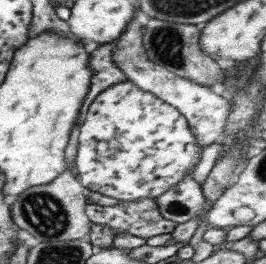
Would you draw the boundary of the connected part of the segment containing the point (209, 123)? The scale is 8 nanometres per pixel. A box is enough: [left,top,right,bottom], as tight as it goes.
[113,16,231,149]

